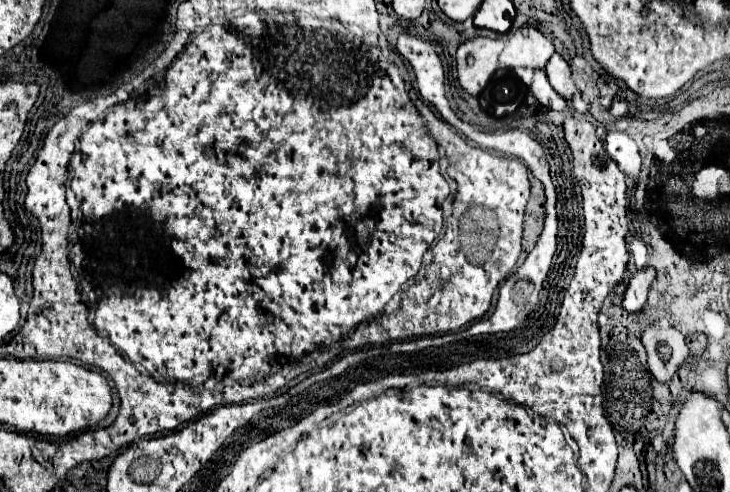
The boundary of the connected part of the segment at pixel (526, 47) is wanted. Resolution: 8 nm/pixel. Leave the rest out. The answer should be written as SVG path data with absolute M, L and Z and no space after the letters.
M525 24L505 42L499 60L507 68L543 68L553 52L553 42L533 24Z

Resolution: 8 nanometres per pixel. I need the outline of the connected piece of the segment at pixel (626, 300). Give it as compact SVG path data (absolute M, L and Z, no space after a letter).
M643 268L635 270L627 282L627 288L623 292L623 308L627 312L639 312L643 304L647 302L647 290L655 278L655 268Z

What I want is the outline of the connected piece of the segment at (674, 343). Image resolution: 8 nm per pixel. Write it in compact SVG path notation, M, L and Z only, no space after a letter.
M651 324L643 330L641 342L647 350L647 364L659 382L669 382L689 358L685 336L675 328Z

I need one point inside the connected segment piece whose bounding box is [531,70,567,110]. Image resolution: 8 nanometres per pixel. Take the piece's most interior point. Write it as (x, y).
(540, 87)

